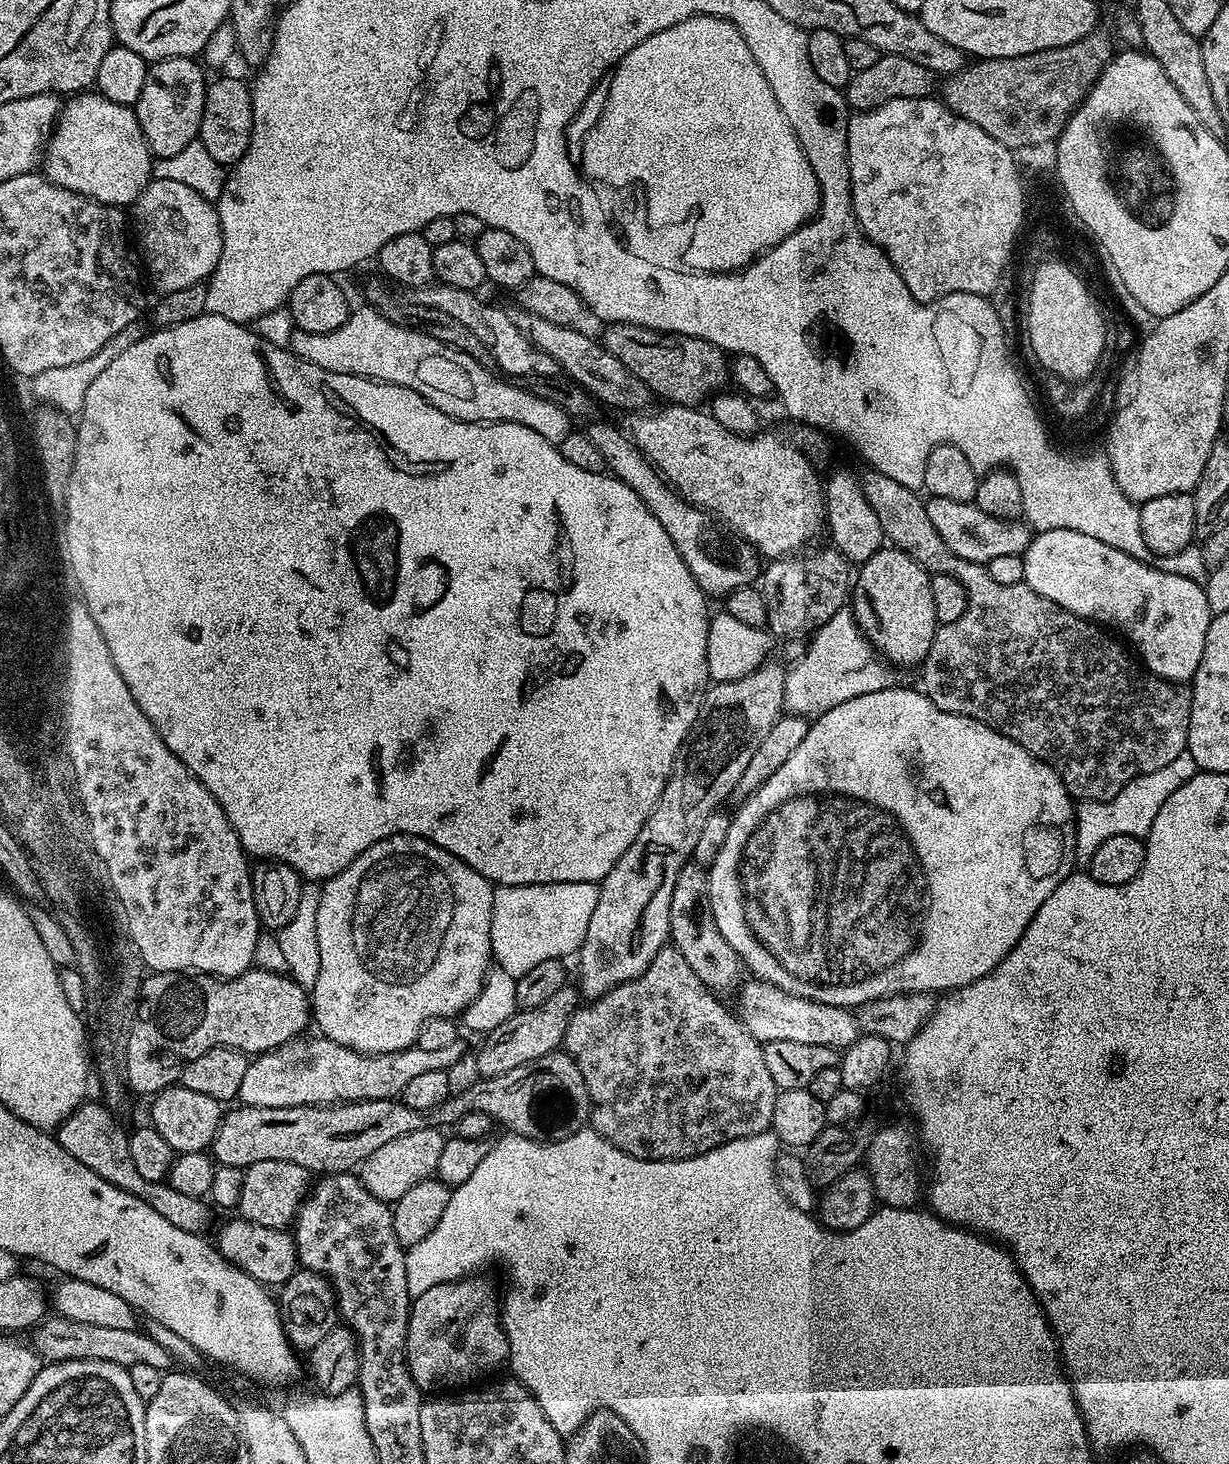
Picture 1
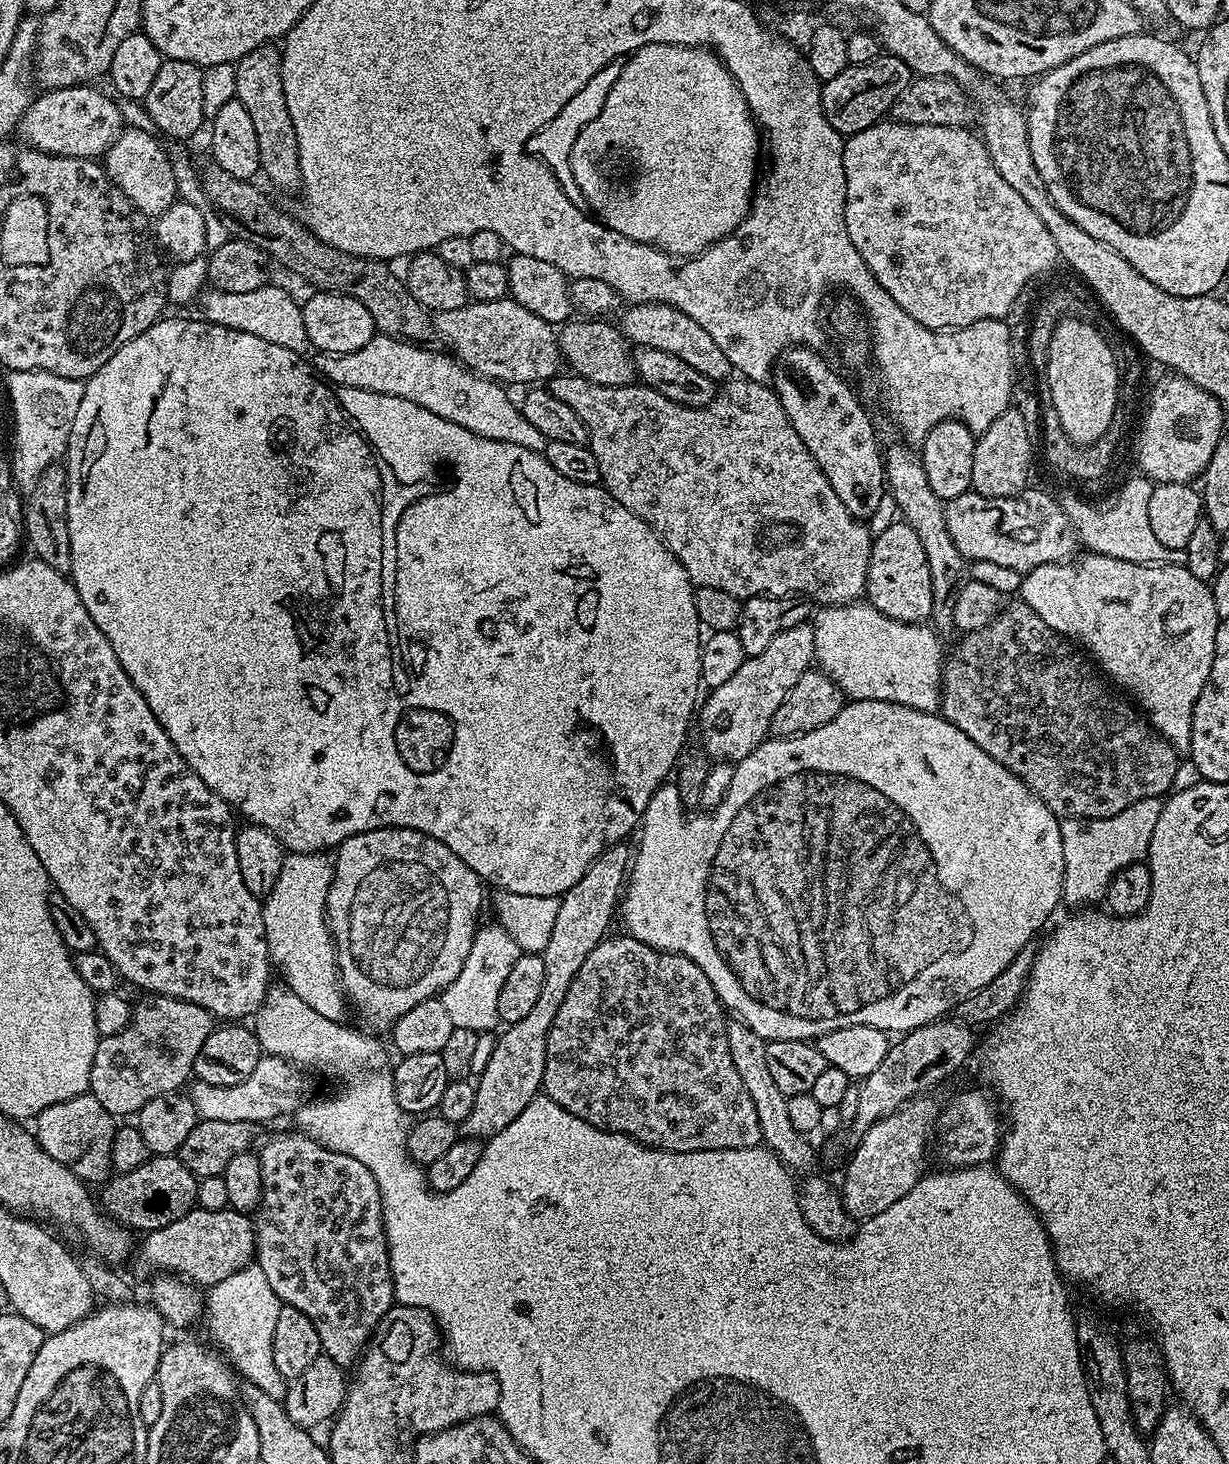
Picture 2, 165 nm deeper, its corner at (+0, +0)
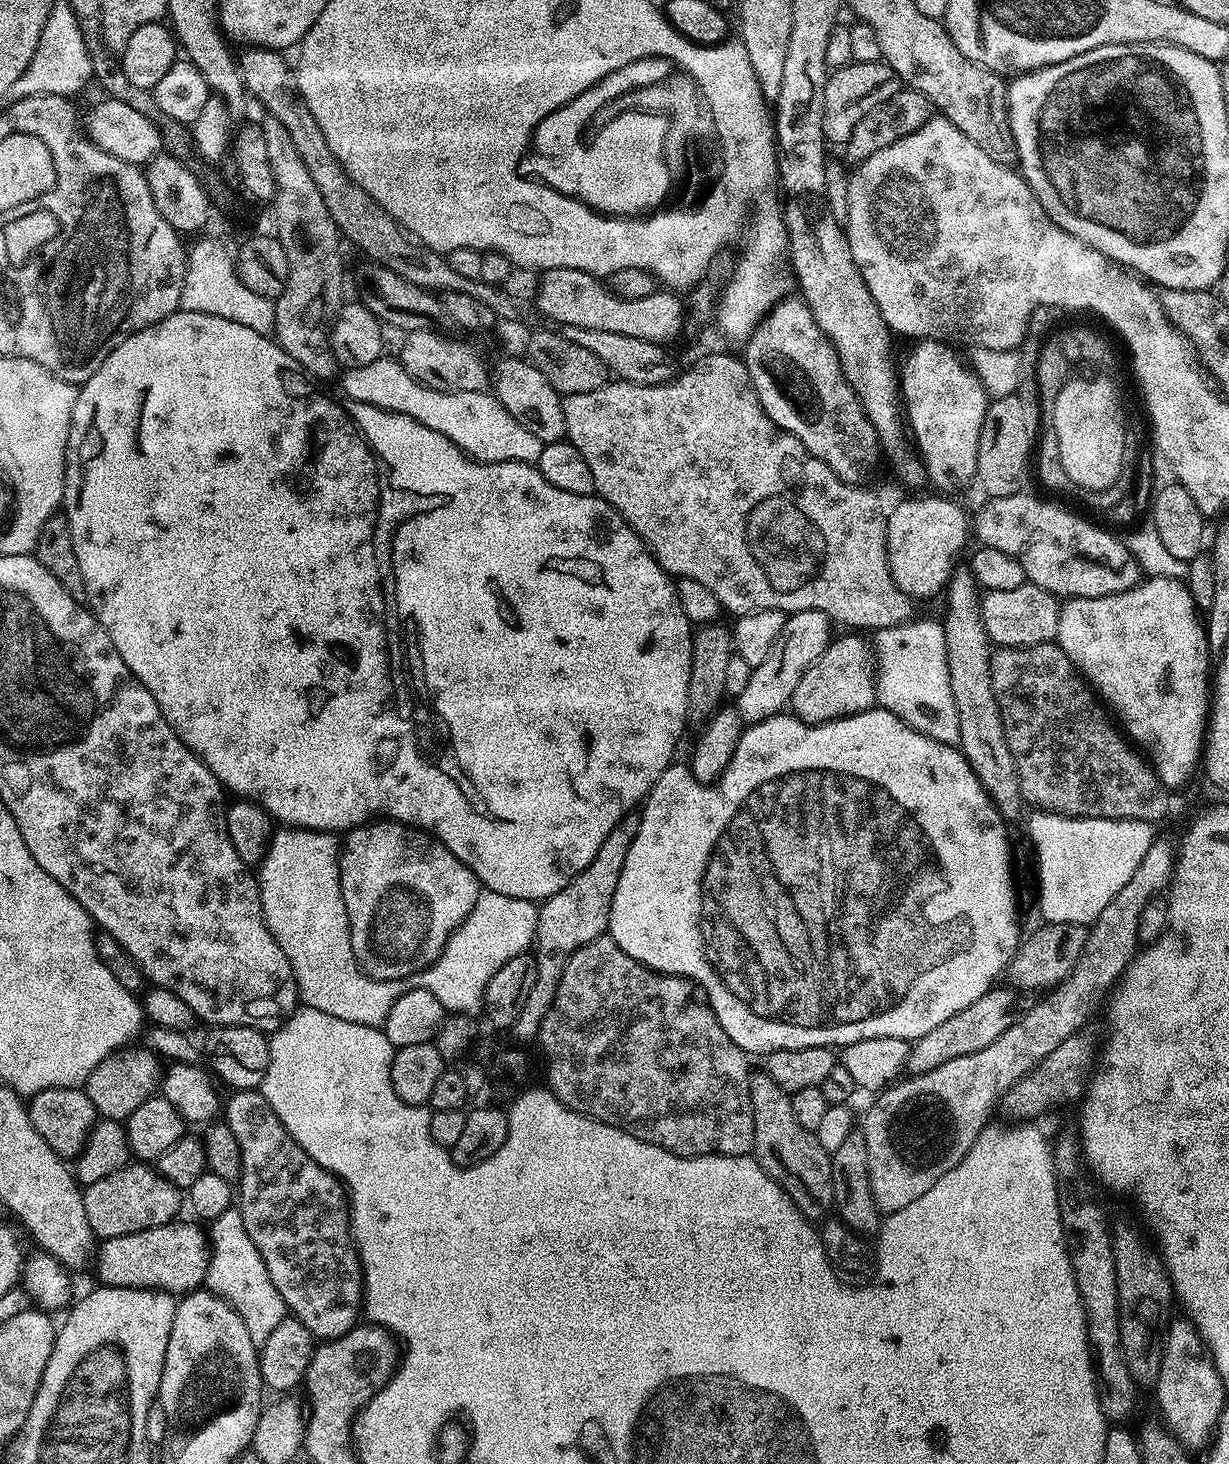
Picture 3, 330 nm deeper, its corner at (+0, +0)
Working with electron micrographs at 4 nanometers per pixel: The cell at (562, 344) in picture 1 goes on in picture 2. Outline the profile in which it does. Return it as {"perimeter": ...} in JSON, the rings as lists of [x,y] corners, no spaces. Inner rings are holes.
{"perimeter":[[[511,298],[462,305],[458,310],[435,313],[436,335],[449,344],[451,355],[477,376],[494,380],[504,386],[524,384],[536,386],[551,381],[562,368],[558,332],[538,314],[526,310]]]}

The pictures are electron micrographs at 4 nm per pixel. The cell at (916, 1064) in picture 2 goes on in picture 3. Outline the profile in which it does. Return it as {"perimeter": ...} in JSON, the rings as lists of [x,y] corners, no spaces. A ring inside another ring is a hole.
{"perimeter":[[[994,986],[990,991],[972,1002],[966,1010],[959,1011],[942,1026],[930,1030],[930,1034],[922,1034],[922,1038],[914,1041],[910,1048],[910,1055],[906,1065],[909,1073],[929,1072],[942,1062],[950,1062],[950,1058],[961,1057],[964,1054],[972,1054],[990,1046],[995,1038],[1000,1037],[1016,1022],[1019,1016],[1018,996],[1019,991],[1011,986]]]}

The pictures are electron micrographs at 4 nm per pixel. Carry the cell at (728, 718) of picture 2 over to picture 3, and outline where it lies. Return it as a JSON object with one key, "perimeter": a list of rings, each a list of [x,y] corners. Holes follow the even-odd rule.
{"perimeter":[[[813,608],[793,612],[785,619],[782,634],[778,634],[770,654],[766,654],[766,662],[752,669],[750,682],[738,697],[738,708],[745,721],[755,722],[771,716],[779,716],[789,707],[794,689],[798,687],[802,674],[806,674],[806,670],[810,670],[814,662],[818,662],[820,655],[832,643],[834,639],[832,628],[834,629],[834,624],[829,620],[828,615]]]}

